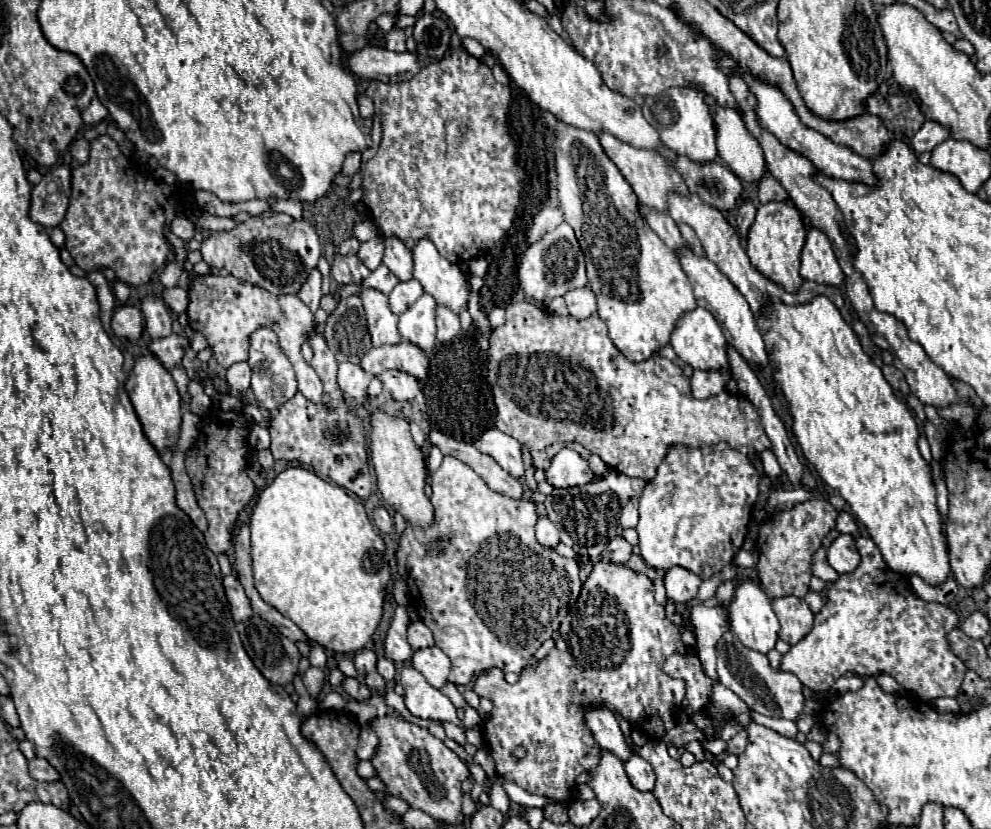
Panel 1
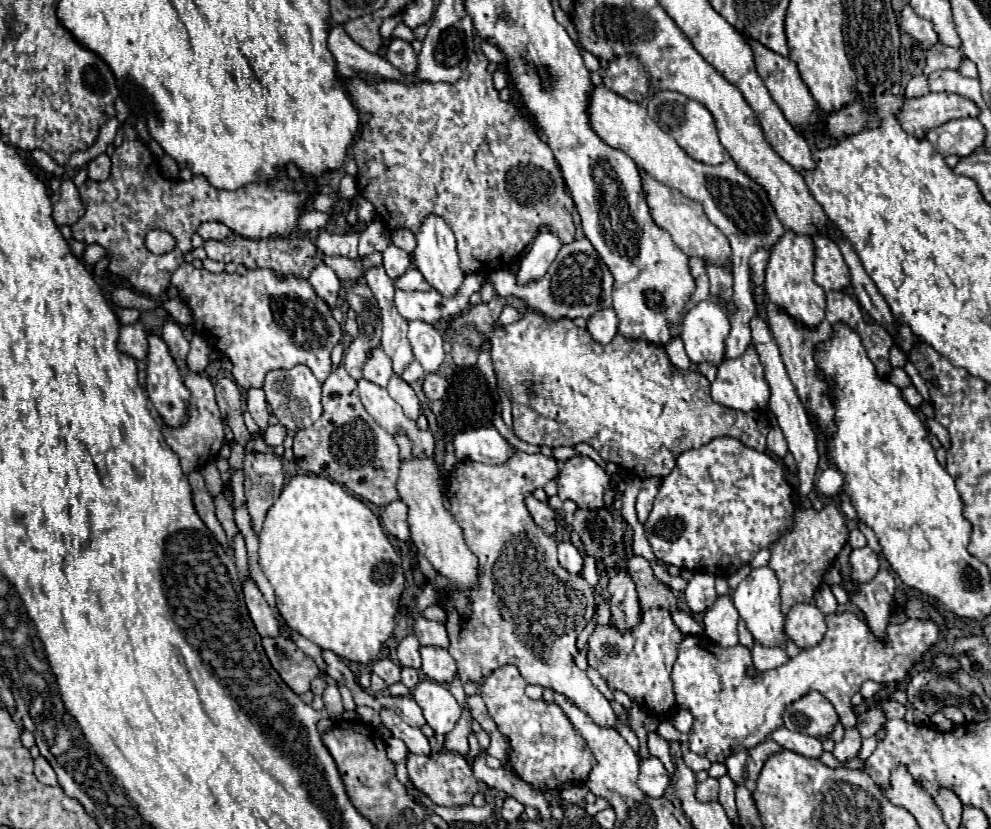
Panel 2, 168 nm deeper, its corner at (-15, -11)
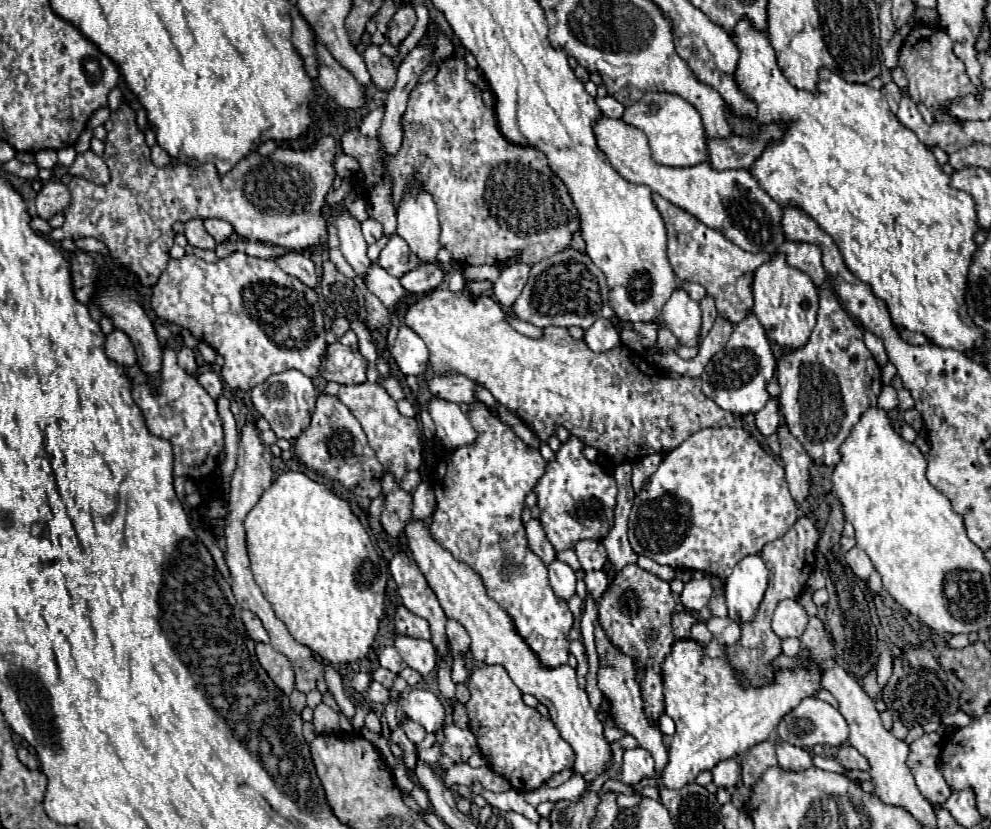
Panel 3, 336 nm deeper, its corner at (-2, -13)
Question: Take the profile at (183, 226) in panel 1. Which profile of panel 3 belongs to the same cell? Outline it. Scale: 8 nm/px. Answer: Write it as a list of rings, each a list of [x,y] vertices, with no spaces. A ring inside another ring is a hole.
[[[207,218],[207,220],[203,220],[203,224],[205,224],[205,230],[207,230],[217,242],[223,242],[223,240],[231,238],[233,232],[235,232],[229,222],[219,220],[219,218]]]

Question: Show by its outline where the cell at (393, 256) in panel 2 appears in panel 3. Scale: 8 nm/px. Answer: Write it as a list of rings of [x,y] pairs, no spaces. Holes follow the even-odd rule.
[[[391,236],[387,246],[381,250],[381,256],[377,260],[389,274],[401,278],[403,274],[415,270],[421,262],[419,258],[409,250],[409,244],[401,236]]]

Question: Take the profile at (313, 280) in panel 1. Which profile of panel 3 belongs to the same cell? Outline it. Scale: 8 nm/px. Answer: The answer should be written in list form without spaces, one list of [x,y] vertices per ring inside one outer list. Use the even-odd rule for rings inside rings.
[[[287,252],[283,256],[277,256],[275,262],[279,264],[281,270],[285,270],[287,274],[293,274],[295,278],[299,278],[305,286],[309,286],[309,288],[317,286],[319,276],[317,276],[315,264],[307,256],[303,256],[301,252]]]

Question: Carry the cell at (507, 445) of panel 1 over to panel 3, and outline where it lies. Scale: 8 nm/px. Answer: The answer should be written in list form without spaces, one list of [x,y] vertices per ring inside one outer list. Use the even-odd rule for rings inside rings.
[[[431,398],[429,402],[429,414],[437,428],[439,442],[453,450],[465,444],[471,444],[477,438],[475,428],[469,424],[467,416],[459,410],[457,404],[451,404],[447,400]]]

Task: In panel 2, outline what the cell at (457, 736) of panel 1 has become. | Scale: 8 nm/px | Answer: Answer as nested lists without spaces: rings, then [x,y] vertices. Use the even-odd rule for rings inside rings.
[[[468,710],[462,712],[462,718],[458,720],[458,724],[454,726],[452,732],[446,734],[446,750],[450,752],[458,752],[462,756],[468,754],[468,732],[470,732],[470,722],[472,722],[472,716]]]

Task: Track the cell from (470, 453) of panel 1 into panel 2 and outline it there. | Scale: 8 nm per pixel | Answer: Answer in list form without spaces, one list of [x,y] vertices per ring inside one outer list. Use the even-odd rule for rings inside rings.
[[[526,494],[526,496],[524,496],[524,502],[526,502],[526,508],[528,508],[528,512],[532,514],[534,522],[536,522],[538,526],[542,526],[546,534],[554,534],[554,530],[556,530],[554,510],[552,510],[546,502],[536,500],[532,494]]]

